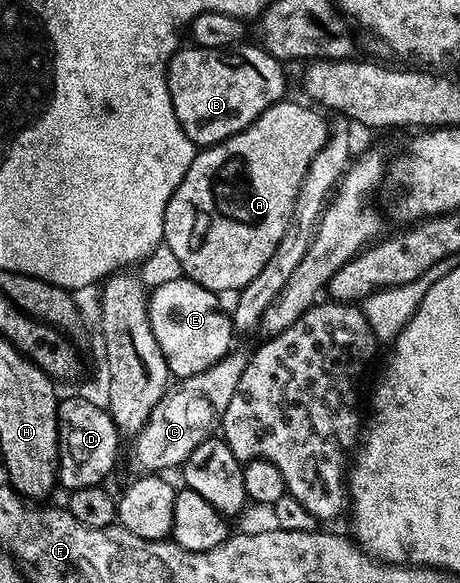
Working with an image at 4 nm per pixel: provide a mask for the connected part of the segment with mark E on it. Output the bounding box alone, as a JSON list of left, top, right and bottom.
[147,278,235,381]

